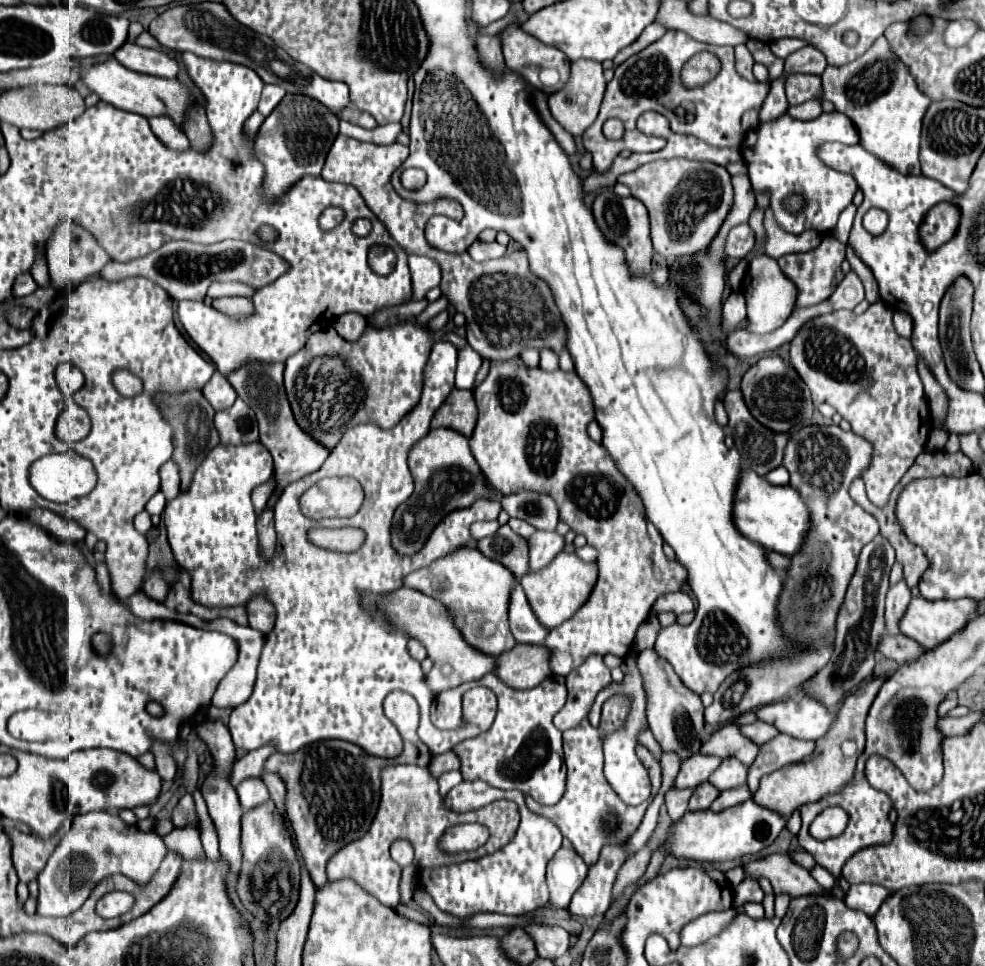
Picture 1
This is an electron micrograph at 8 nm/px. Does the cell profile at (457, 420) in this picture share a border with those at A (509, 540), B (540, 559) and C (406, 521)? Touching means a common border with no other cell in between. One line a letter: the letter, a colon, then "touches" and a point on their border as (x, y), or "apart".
A: apart
B: apart
C: touches (452, 429)

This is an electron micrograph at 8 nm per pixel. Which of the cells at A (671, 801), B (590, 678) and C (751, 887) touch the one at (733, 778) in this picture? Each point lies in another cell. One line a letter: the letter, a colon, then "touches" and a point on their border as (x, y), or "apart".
A: apart
B: apart
C: apart

